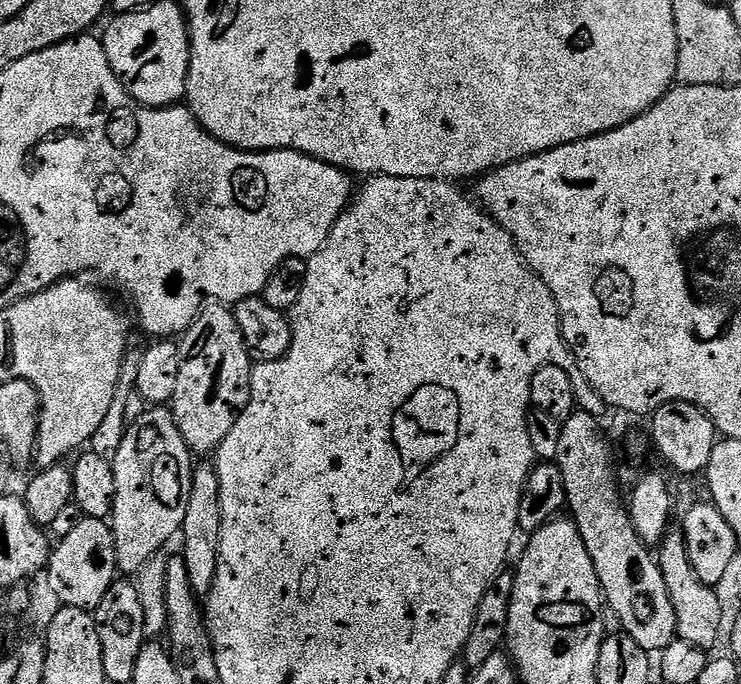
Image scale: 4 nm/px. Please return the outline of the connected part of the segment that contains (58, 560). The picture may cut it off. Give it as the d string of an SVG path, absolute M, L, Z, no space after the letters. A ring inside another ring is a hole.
M85 516L78 526L58 540L51 549L46 577L48 588L60 599L66 608L87 608L94 610L102 602L106 590L118 578L116 566L116 539L108 520Z

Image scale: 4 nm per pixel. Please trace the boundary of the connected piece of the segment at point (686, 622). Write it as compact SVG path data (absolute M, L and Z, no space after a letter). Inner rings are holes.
M669 527L658 545L655 558L656 565L662 570L662 578L666 581L666 594L670 594L670 602L674 605L677 637L690 642L690 646L712 650L719 642L720 631L724 628L724 604L716 593L719 591L694 574L694 566L690 566L690 554L686 550L683 527Z

